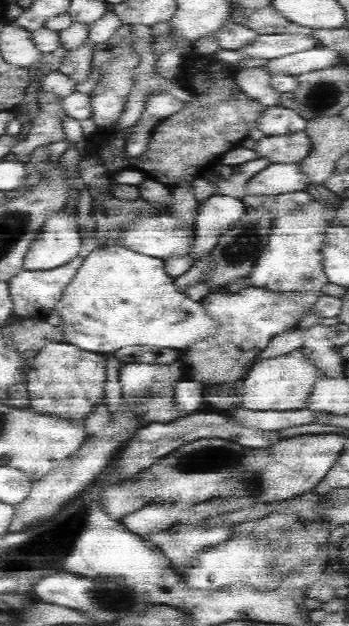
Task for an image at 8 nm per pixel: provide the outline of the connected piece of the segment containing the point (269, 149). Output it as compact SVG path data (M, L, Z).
M307 131L289 135L273 135L257 141L255 151L259 159L271 159L273 163L299 163L313 153L313 141Z

